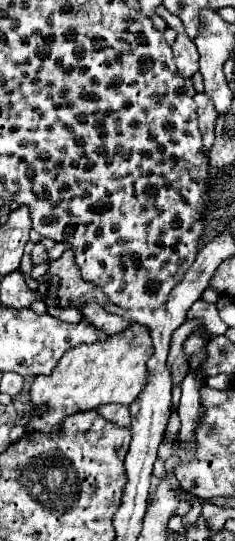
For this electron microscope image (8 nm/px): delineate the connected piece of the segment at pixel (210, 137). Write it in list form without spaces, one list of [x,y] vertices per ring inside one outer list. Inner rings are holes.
[[[195,94],[193,96],[197,110],[199,110],[199,128],[203,132],[203,152],[209,151],[209,146],[213,145],[215,140],[215,124],[217,120],[217,110],[213,106],[213,100],[205,94]]]

